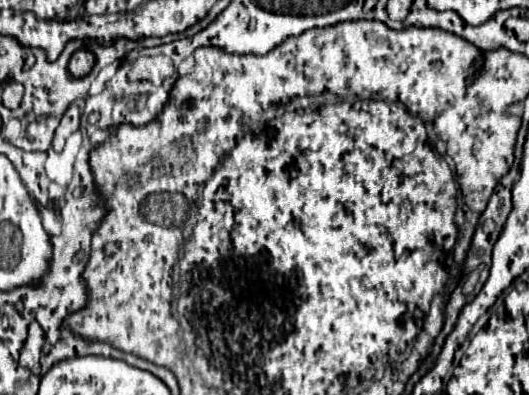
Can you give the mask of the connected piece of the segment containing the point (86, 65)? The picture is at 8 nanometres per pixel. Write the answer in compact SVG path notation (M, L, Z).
M79 49L69 59L69 71L73 77L85 77L95 65L95 55L87 49Z

